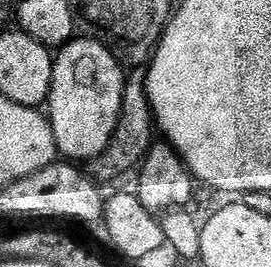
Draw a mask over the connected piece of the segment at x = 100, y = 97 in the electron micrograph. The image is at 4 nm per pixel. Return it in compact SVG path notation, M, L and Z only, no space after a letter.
M80 37L56 50L47 116L58 154L73 163L88 163L111 143L121 117L127 73L121 70L122 62L110 46L108 49L101 41Z

